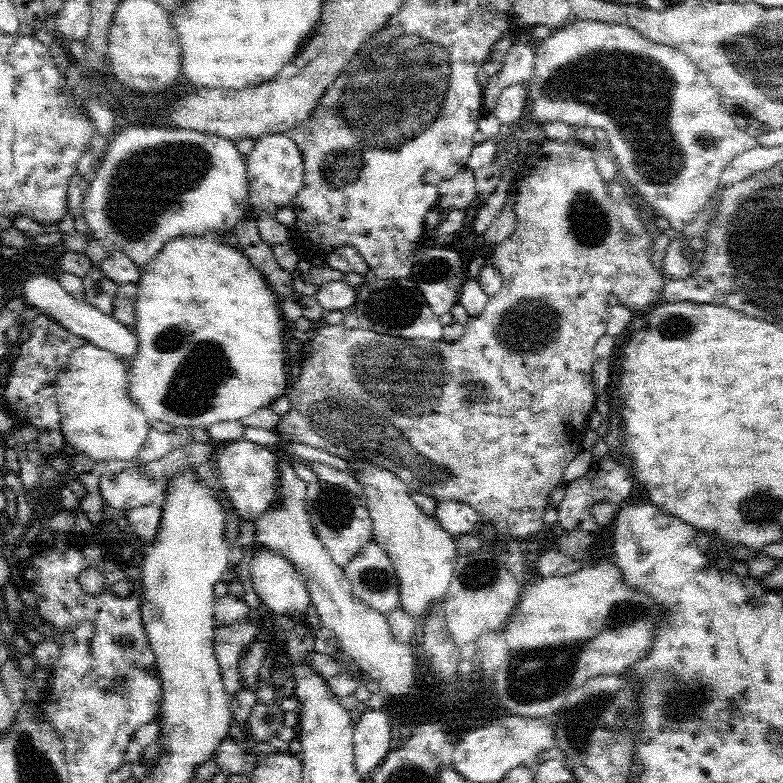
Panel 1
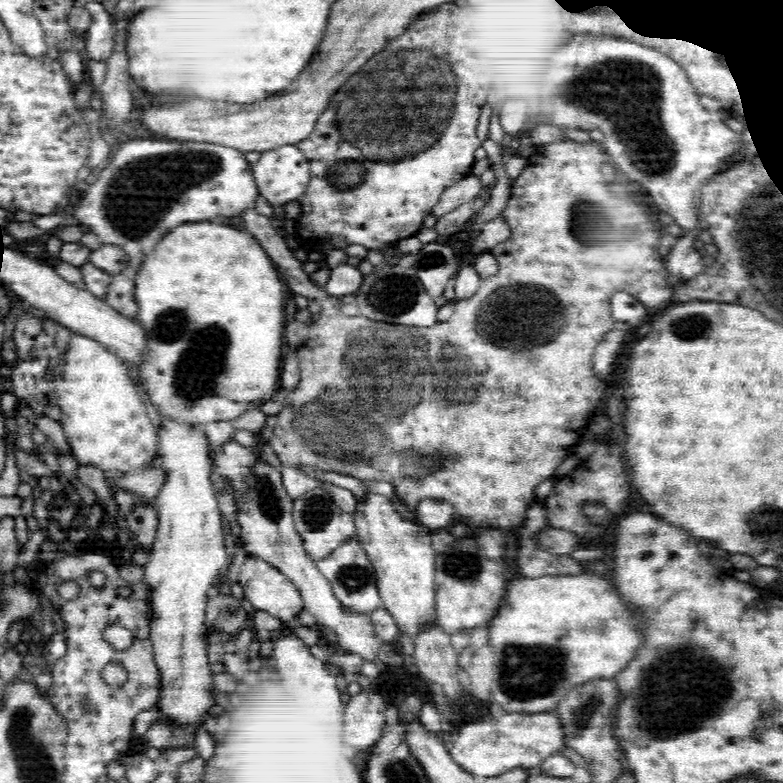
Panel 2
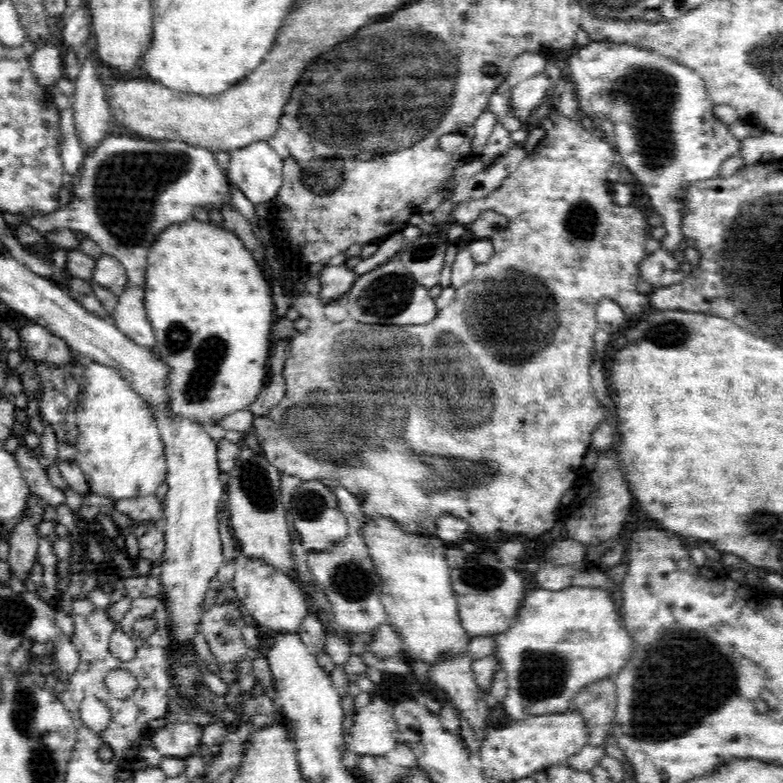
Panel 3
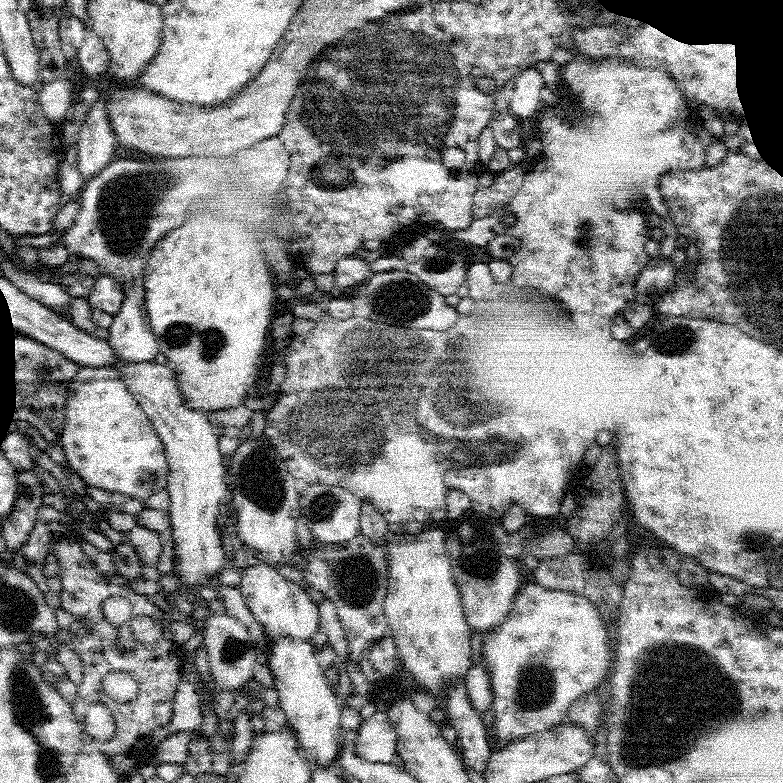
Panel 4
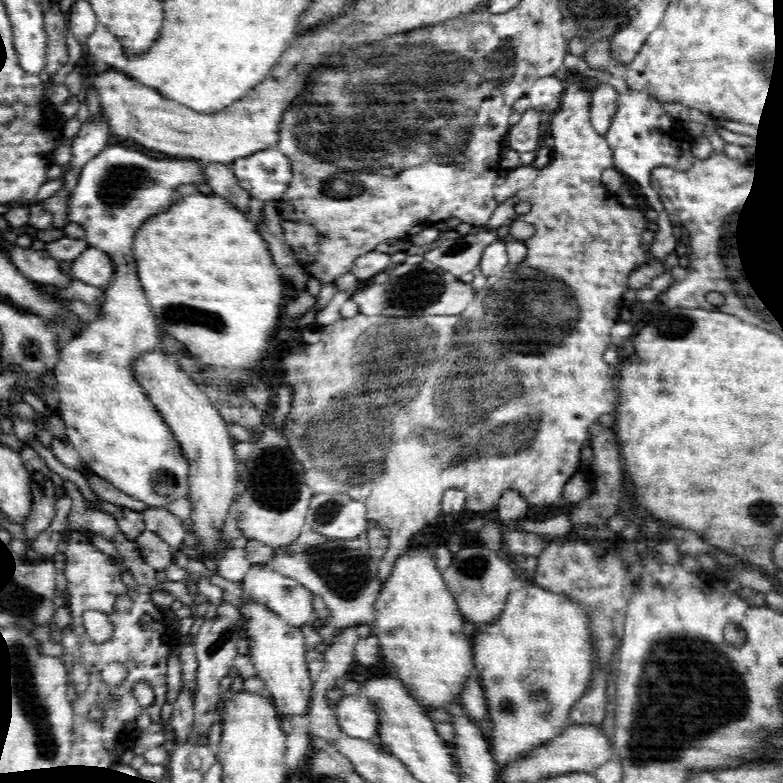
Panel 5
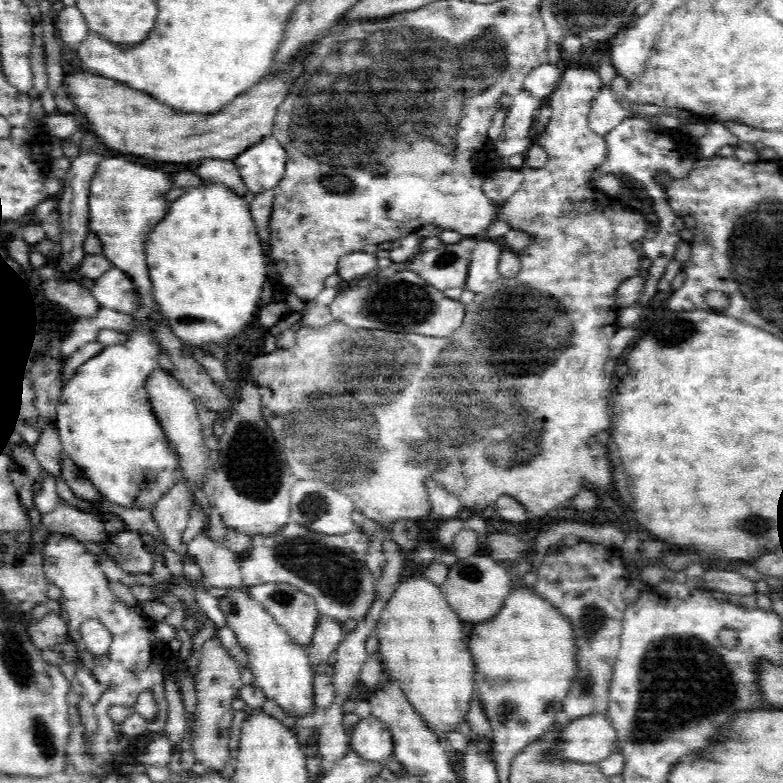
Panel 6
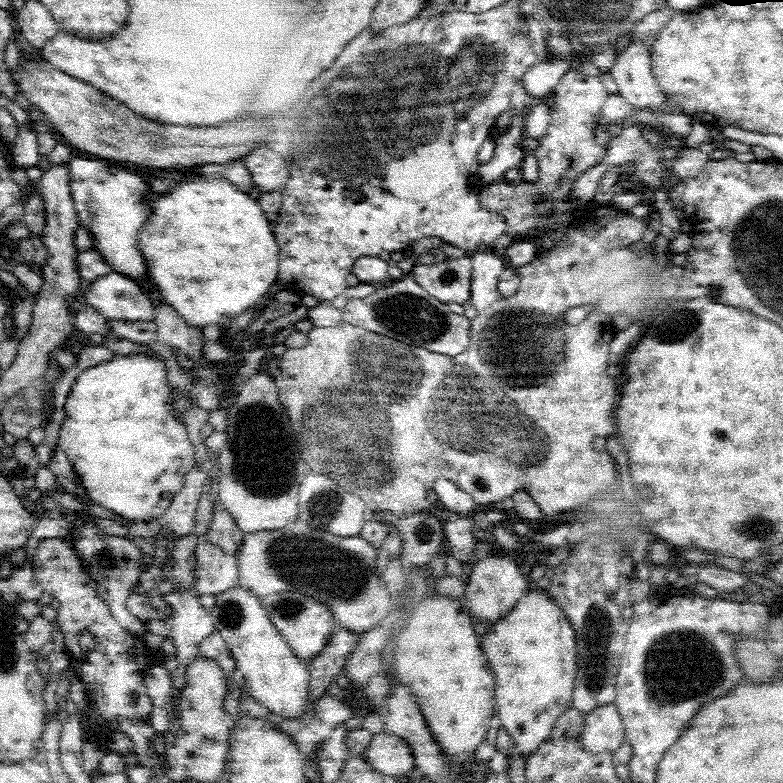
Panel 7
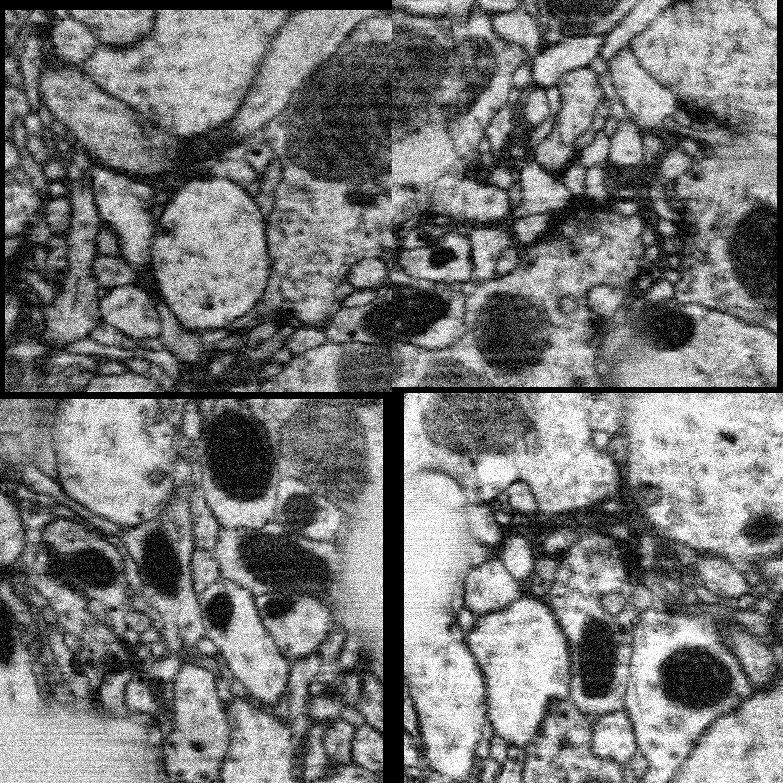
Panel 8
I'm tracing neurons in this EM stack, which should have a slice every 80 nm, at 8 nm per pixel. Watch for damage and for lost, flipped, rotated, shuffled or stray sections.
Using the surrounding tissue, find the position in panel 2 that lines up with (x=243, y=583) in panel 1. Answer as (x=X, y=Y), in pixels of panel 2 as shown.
(x=235, y=583)

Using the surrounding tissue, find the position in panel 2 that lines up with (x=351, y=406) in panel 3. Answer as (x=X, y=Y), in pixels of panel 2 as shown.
(x=356, y=407)

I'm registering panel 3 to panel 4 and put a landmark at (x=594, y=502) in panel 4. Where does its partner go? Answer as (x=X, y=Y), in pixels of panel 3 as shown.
(x=596, y=510)

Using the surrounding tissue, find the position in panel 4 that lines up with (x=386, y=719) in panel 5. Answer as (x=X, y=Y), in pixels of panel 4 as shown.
(x=402, y=739)

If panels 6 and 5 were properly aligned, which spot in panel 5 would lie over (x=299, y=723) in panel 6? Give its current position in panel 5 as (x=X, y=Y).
(x=283, y=697)

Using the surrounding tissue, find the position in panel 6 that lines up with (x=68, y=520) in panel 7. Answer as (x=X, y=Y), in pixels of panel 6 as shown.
(x=69, y=516)

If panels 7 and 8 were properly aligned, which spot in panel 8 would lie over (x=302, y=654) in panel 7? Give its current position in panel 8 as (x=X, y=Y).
(x=289, y=650)

